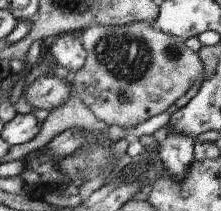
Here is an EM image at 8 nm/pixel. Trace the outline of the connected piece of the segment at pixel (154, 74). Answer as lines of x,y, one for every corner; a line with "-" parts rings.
139,21
120,27
93,25
80,32
79,37
86,50
86,61
71,77
73,93
109,126
135,127
149,120
151,116
165,112
179,100
193,85
204,80
204,64
195,51
185,45
185,40
159,31
148,22

